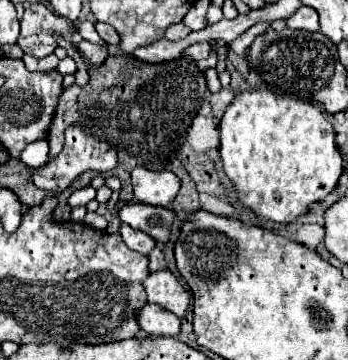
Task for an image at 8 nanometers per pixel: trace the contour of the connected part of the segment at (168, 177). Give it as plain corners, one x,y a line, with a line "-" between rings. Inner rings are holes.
135,167
131,181
135,201
161,207
167,207
177,197
181,187
181,181
173,171
147,171
145,167

